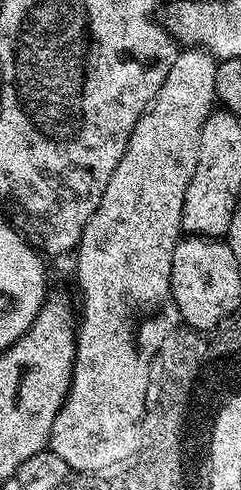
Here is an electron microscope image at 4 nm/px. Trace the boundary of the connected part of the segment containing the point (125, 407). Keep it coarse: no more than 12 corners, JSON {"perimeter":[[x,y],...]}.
{"perimeter":[[178,53],[75,251],[69,394],[48,449],[139,437],[218,59]]}

